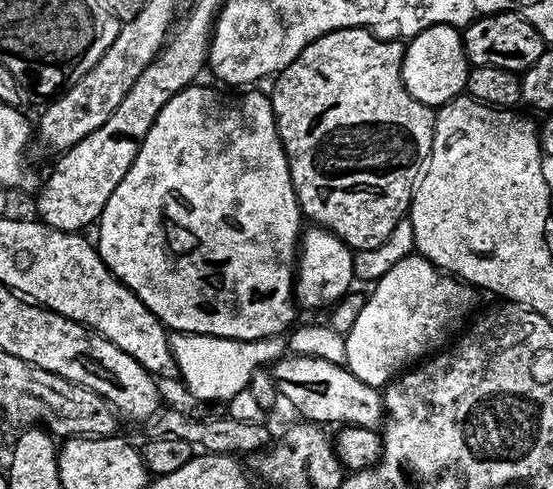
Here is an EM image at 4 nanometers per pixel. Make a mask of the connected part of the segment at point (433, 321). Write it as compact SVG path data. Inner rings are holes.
M417 255L400 259L387 274L373 282L371 289L374 290L368 293L364 307L360 307L360 315L356 315L356 323L352 323L352 327L344 335L347 349L345 366L352 371L352 375L356 375L356 379L364 379L364 383L375 387L389 385L395 377L421 362L427 355L439 352L475 312L474 286L467 285L465 281L460 281L449 273L443 273L431 261Z

